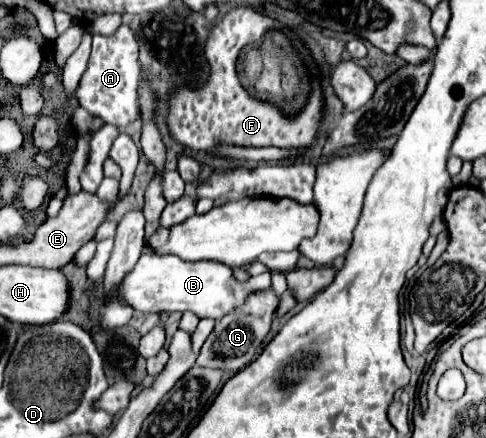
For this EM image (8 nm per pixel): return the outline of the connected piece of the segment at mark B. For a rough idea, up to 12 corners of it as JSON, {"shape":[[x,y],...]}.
{"shape":[[143,252],[121,282],[141,312],[219,320],[271,288],[223,262]]}

